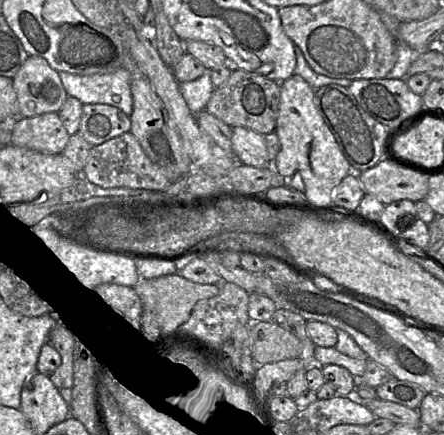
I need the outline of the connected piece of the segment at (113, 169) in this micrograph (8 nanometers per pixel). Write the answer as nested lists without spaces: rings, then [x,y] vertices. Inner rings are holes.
[[[130,132],[93,146],[82,171],[82,176],[101,188],[146,190],[163,190],[177,180],[169,178],[163,168],[149,159],[137,139]]]

